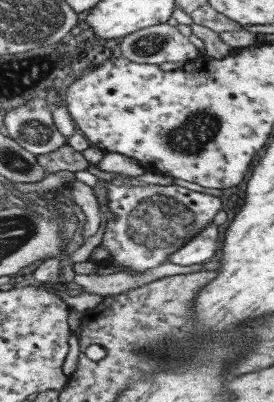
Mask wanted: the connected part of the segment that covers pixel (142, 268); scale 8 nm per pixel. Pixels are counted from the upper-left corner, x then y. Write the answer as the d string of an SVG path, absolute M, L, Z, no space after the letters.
M79 170L74 172L74 178L80 180L85 185L93 186L96 182L105 182L107 184L107 208L111 214L115 214L114 218L109 219L105 223L104 233L101 243L109 251L109 259L104 264L96 264L91 260L98 269L100 266L105 268L109 263L115 263L119 266L123 274L145 274L147 270L159 266L166 258L177 250L182 244L186 243L192 236L195 236L207 223L212 222L212 218L218 210L221 210L219 196L211 196L207 193L195 192L185 187L185 184L170 184L170 185L153 185L146 184L141 186L125 187L124 181L109 182L96 179L87 170Z

